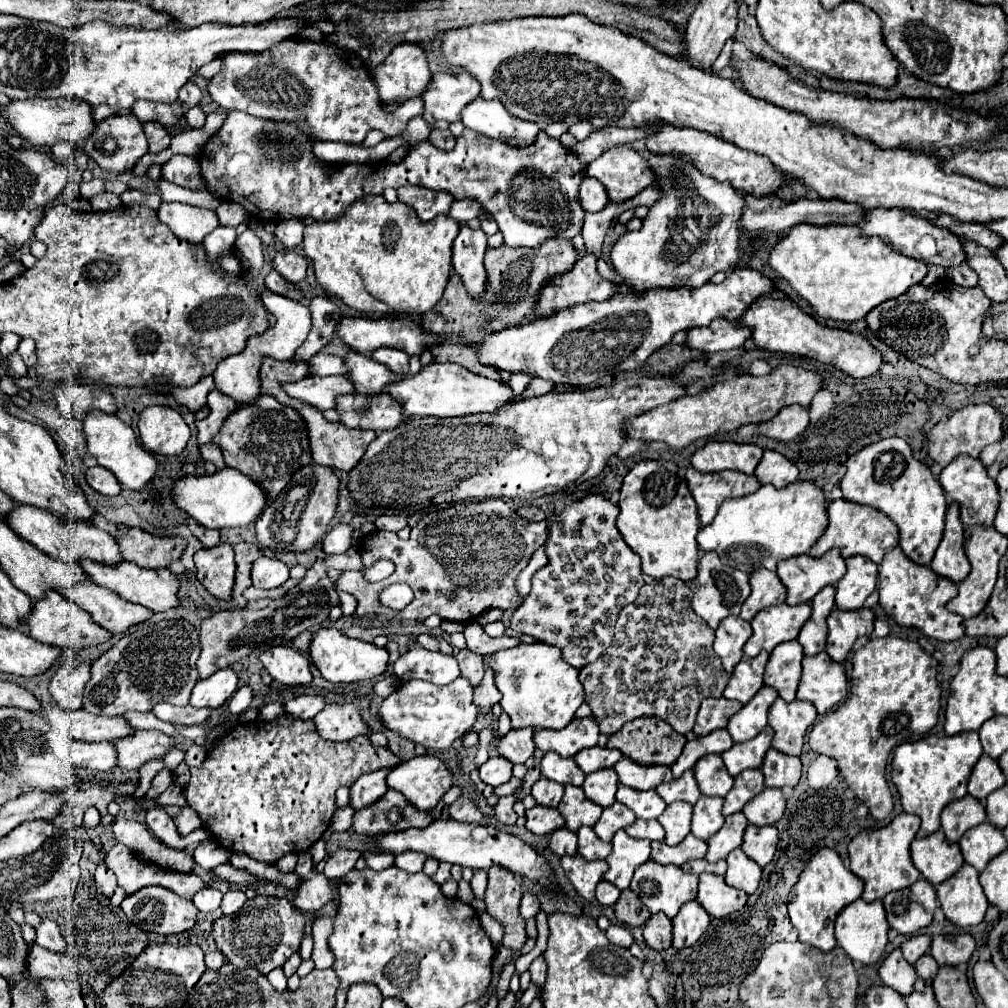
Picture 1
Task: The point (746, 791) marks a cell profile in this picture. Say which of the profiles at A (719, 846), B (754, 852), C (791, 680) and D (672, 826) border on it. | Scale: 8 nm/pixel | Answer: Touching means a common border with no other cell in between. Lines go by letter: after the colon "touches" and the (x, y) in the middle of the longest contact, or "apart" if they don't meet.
A: touches (732, 813)
B: apart
C: apart
D: apart

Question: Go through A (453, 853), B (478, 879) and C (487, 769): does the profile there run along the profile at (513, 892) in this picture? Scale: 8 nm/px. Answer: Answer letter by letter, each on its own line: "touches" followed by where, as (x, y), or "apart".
A: touches (505, 868)
B: touches (486, 885)
C: apart

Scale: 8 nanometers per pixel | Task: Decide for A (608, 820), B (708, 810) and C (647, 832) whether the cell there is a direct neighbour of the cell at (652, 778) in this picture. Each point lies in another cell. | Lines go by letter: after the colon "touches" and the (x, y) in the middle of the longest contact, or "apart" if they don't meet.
A: apart
B: apart
C: apart

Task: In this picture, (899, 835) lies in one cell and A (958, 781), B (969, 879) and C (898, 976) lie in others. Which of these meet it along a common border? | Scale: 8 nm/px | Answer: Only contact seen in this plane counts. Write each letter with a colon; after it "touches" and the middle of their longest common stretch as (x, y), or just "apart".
A: touches (918, 818)
B: apart
C: apart

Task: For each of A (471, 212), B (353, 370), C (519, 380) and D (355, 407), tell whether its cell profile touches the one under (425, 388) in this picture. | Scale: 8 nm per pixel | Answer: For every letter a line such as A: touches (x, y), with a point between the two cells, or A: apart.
A: apart
B: touches (393, 382)
C: touches (511, 390)
D: touches (397, 401)

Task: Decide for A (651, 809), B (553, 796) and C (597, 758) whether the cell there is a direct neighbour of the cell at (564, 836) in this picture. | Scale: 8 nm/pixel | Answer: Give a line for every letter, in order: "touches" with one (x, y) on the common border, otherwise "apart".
A: apart
B: apart
C: apart

